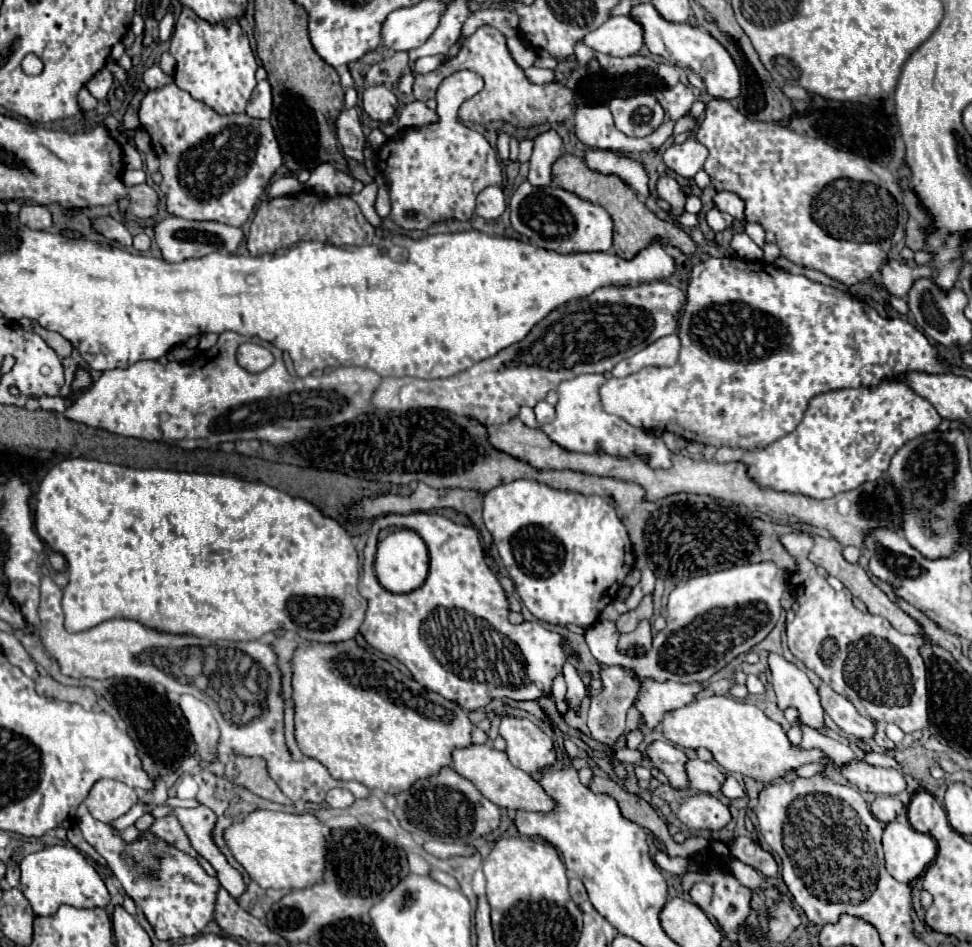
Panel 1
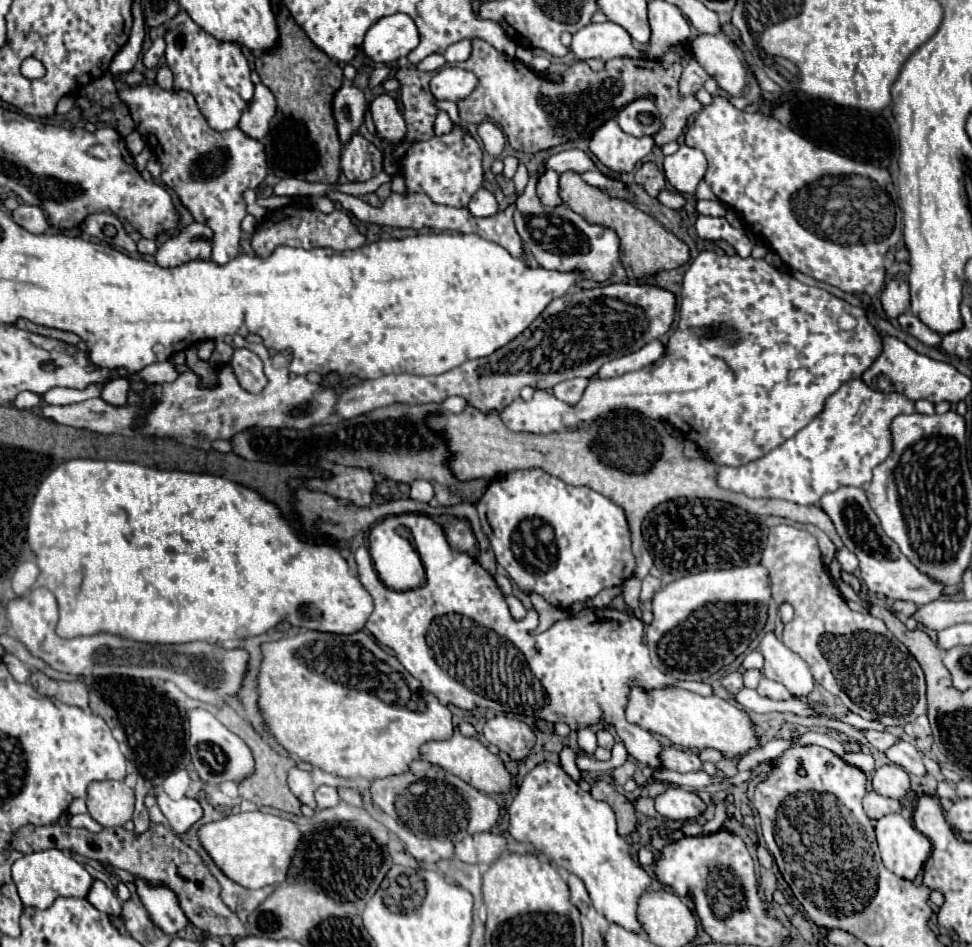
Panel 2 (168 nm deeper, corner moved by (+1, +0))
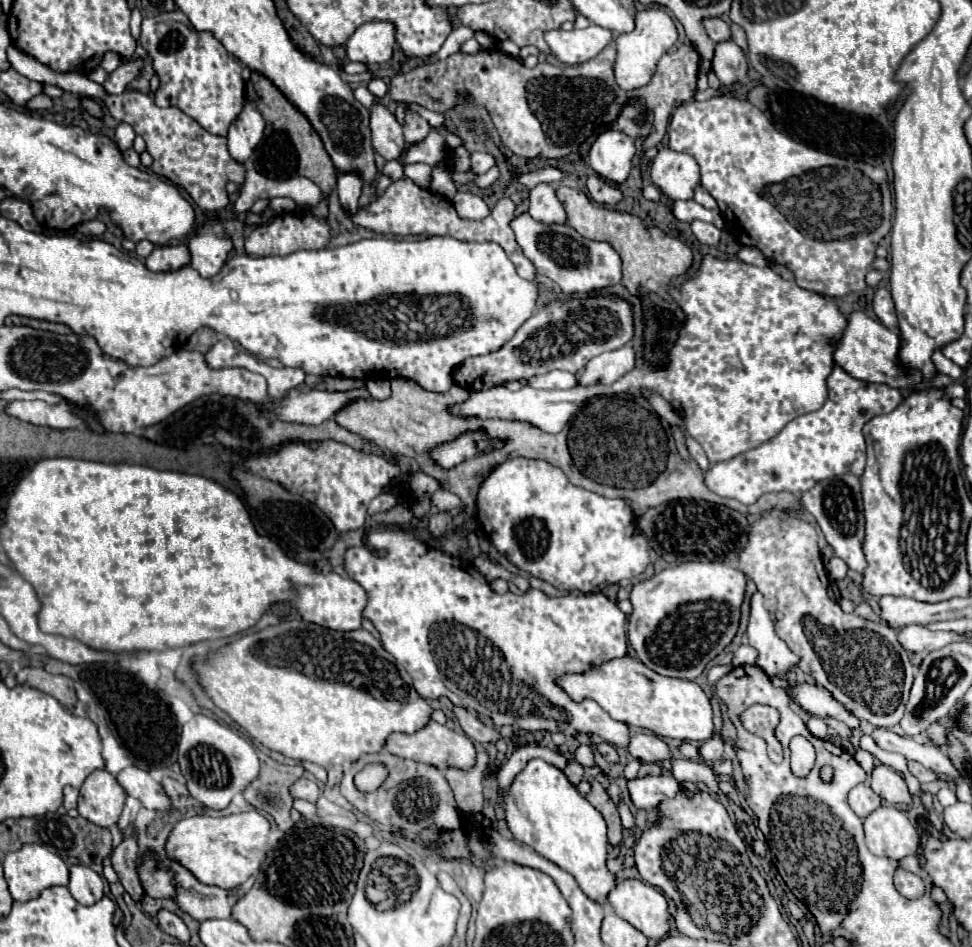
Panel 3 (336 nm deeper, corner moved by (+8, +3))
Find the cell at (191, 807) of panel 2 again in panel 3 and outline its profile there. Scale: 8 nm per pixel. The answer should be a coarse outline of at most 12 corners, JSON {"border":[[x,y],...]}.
{"border":[[130,765],[116,775],[124,791],[148,809],[170,801],[148,771]]}

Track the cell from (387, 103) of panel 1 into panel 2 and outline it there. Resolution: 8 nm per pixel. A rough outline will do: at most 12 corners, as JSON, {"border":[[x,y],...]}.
{"border":[[395,100],[369,104],[379,138],[399,146],[407,128]]}

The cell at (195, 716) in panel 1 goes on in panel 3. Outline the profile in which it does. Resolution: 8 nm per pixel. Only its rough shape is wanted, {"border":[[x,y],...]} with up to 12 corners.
{"border":[[202,713],[182,727],[190,795],[226,809],[258,775],[252,741]]}

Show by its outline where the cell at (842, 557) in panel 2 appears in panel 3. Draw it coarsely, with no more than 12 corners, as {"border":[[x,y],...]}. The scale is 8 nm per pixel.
{"border":[[838,557],[826,565],[830,581],[844,579],[848,565]]}

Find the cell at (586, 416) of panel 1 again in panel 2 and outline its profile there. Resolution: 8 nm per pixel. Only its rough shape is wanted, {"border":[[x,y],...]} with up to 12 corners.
{"border":[[587,378],[559,382],[559,400],[575,406],[587,388]]}

